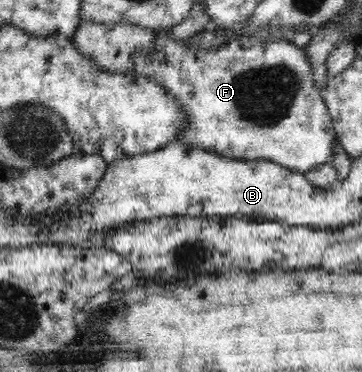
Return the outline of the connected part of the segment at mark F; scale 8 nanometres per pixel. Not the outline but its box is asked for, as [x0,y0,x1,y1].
[72,20,336,175]

